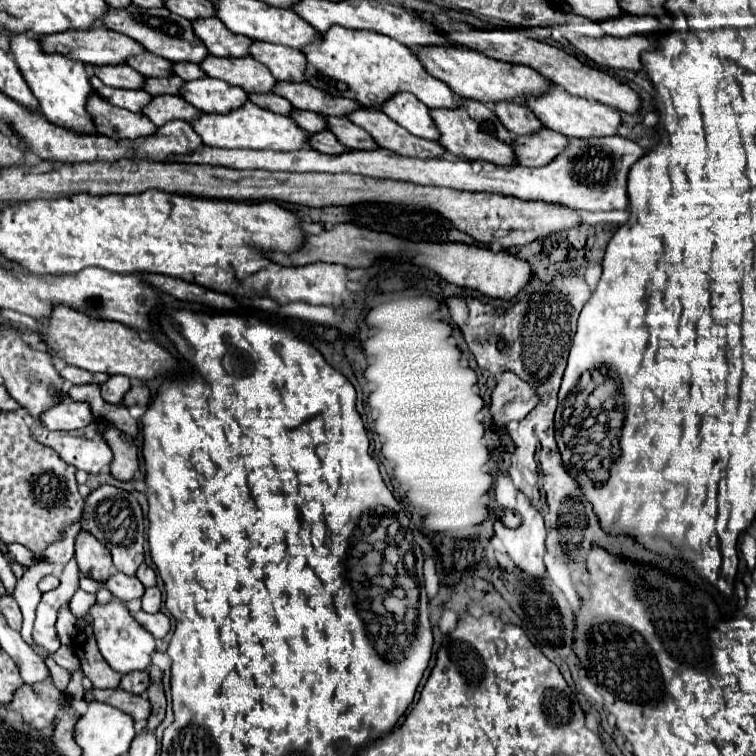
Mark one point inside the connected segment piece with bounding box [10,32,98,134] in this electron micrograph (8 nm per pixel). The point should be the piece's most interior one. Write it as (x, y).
(62, 87)

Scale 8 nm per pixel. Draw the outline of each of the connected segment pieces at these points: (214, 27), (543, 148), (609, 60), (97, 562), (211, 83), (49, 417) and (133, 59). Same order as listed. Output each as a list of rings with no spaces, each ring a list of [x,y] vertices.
[[[214,16],[192,20],[192,30],[214,56],[248,56],[250,40],[240,34],[228,32],[228,28],[224,28],[224,24],[220,24],[220,20],[216,20]]]
[[[540,128],[532,134],[512,136],[514,162],[520,166],[544,166],[564,150],[564,144],[568,144],[568,138],[548,128]]]
[[[566,32],[564,38],[576,50],[580,50],[590,60],[594,60],[596,64],[608,66],[608,68],[624,68],[624,70],[632,70],[632,72],[642,70],[640,54],[644,50],[654,48],[648,38],[636,36],[636,34],[626,36],[626,38],[612,38],[612,36],[590,38],[590,36],[584,36],[584,34]]]
[[[80,530],[76,536],[76,562],[84,576],[104,582],[112,572],[112,558],[104,544],[100,544],[90,532]]]
[[[210,76],[186,82],[180,88],[180,98],[190,102],[200,112],[216,112],[216,114],[240,108],[240,104],[248,100],[242,88],[230,88],[230,84],[226,84],[224,80]]]
[[[62,400],[56,406],[44,410],[40,414],[40,422],[48,430],[78,430],[88,426],[94,420],[88,404],[74,402],[74,400]]]
[[[144,52],[140,56],[128,56],[126,64],[142,76],[172,76],[172,62],[150,52]]]

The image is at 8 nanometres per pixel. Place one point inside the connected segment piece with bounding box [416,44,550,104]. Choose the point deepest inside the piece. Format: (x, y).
(471, 74)

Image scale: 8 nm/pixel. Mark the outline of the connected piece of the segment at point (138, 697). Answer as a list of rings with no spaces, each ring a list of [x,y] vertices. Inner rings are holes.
[[[94,688],[92,696],[96,696],[96,700],[100,700],[100,702],[108,702],[108,704],[120,708],[122,712],[132,712],[136,735],[146,727],[146,718],[152,714],[152,704],[146,694],[130,694],[122,688],[114,688],[114,690],[96,690]]]

